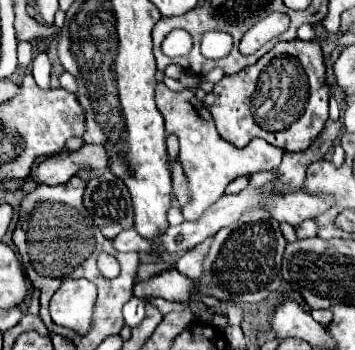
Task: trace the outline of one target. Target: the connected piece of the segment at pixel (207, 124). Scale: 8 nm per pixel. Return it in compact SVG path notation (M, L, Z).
M162 82L156 84L156 106L166 120L166 134L176 134L180 142L178 160L182 164L182 170L188 180L188 190L190 190L190 202L182 208L182 214L186 220L196 220L212 202L216 202L224 194L224 188L232 180L278 168L284 154L278 146L272 146L260 138L252 140L246 148L236 148L228 144L216 132L212 116L204 108L204 104L202 104L202 116L200 116L200 106L196 106L192 98L196 98L192 90L174 92L166 88Z

